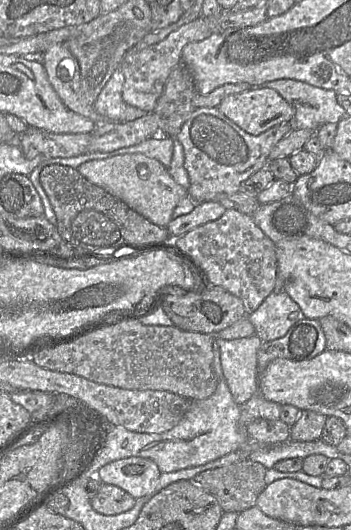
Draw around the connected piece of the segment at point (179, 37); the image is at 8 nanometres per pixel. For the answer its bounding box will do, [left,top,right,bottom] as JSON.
[120,16,217,113]

